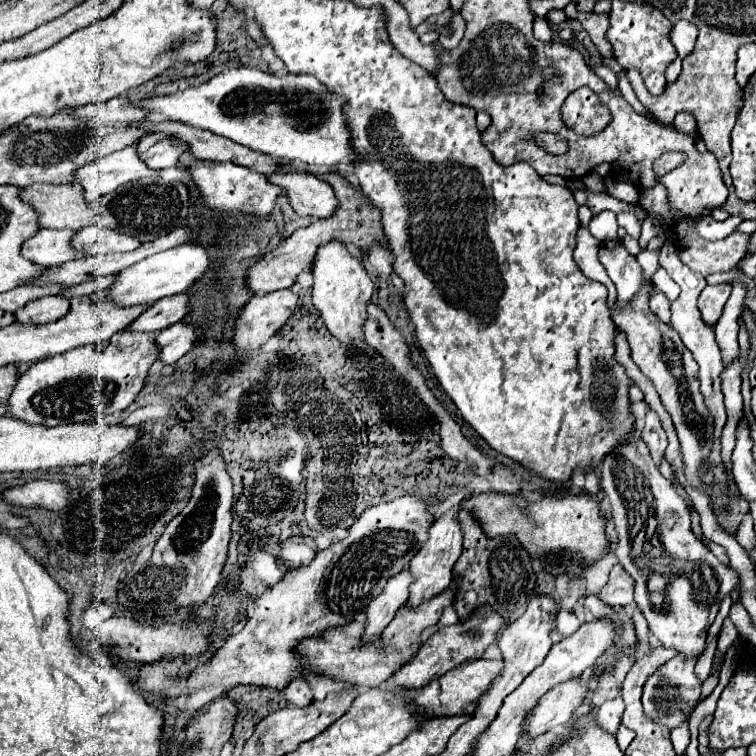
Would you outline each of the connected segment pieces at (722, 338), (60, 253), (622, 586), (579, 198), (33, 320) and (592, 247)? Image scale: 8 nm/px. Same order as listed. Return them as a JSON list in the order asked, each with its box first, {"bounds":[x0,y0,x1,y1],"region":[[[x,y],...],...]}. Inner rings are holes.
[{"bounds":[714,282,746,362],"region":[[[734,282],[734,290],[724,306],[720,320],[714,326],[716,342],[722,350],[722,362],[730,362],[738,356],[738,316],[742,312],[746,288],[740,282]]]},{"bounds":[22,230,76,266],"region":[[[38,230],[36,236],[28,238],[22,244],[22,256],[32,260],[38,266],[54,266],[64,264],[58,260],[74,260],[76,252],[68,248],[68,240],[72,238],[72,230]],[[56,260],[56,262],[48,262]]]},{"bounds":[598,564,634,610],"region":[[[616,564],[610,572],[608,584],[600,590],[598,598],[604,604],[612,606],[614,610],[632,604],[634,602],[634,580],[632,580],[632,576],[620,564]]]},{"bounds":[544,176,646,222],"region":[[[544,176],[546,182],[552,182],[552,184],[564,184],[568,186],[572,192],[574,192],[574,200],[578,204],[588,204],[592,212],[600,212],[600,210],[612,210],[614,214],[620,214],[620,212],[632,212],[636,214],[638,222],[644,220],[646,212],[642,210],[640,204],[628,204],[628,202],[622,202],[622,200],[616,200],[612,198],[610,194],[594,194],[594,192],[584,192],[584,190],[576,190],[572,186],[572,180],[564,180],[564,178],[558,178],[558,176]],[[562,180],[562,182],[560,182]]]},{"bounds":[14,296,70,324],"region":[[[46,296],[28,302],[26,306],[18,308],[14,312],[14,318],[18,324],[48,324],[52,320],[58,320],[68,312],[70,302],[60,296]]]},{"bounds":[574,228,616,308],"region":[[[580,228],[578,244],[574,250],[574,260],[580,266],[580,270],[584,272],[584,276],[588,276],[590,280],[602,282],[608,288],[608,308],[614,308],[616,306],[616,288],[598,262],[598,248],[600,248],[600,242],[586,228]]]}]

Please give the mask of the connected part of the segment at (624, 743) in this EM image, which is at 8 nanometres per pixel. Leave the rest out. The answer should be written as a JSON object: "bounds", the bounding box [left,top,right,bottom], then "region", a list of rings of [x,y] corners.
{"bounds":[616,724,634,750],"region":[[[620,724],[620,726],[618,726],[618,730],[616,730],[616,738],[618,738],[618,742],[620,742],[622,750],[626,750],[626,748],[628,748],[628,744],[634,740],[634,732],[632,732],[632,730],[628,730],[624,724]]]}

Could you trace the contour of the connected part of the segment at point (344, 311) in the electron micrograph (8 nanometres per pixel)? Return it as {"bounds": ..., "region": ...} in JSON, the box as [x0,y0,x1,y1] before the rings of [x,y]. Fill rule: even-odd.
{"bounds":[312,240,374,350],"region":[[[330,240],[322,244],[314,256],[312,268],[314,276],[314,290],[312,290],[312,302],[318,308],[326,328],[348,348],[368,350],[368,344],[364,344],[364,336],[360,326],[366,320],[366,304],[370,302],[374,284],[370,276],[366,274],[360,260],[356,260],[352,254],[348,254],[346,246],[340,244],[340,240]]]}

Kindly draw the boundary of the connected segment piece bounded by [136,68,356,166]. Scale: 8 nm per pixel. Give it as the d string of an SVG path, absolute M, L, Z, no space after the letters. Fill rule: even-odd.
M226 68L198 88L186 88L168 96L152 94L136 102L136 106L146 114L164 114L166 120L216 132L268 156L286 158L288 162L336 166L356 160L348 142L346 120L342 118L344 100L340 96L328 96L324 86L312 76L288 74L278 78L254 68Z

